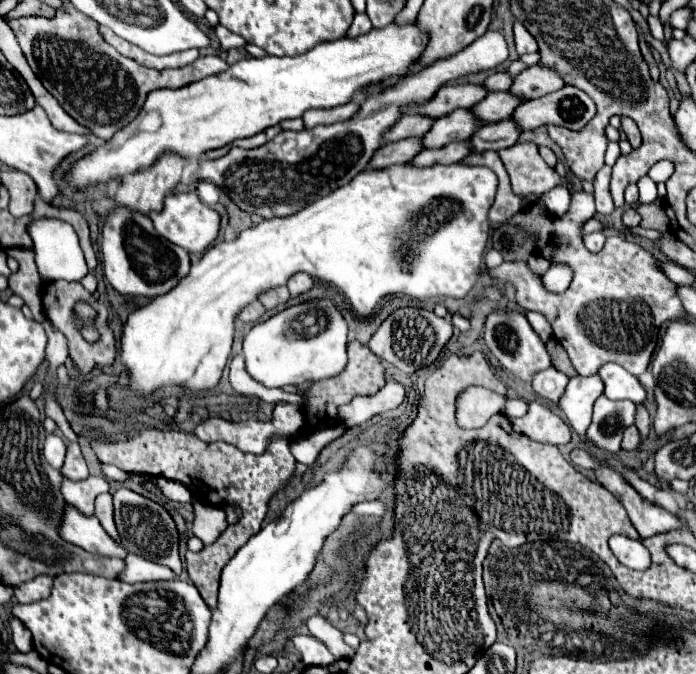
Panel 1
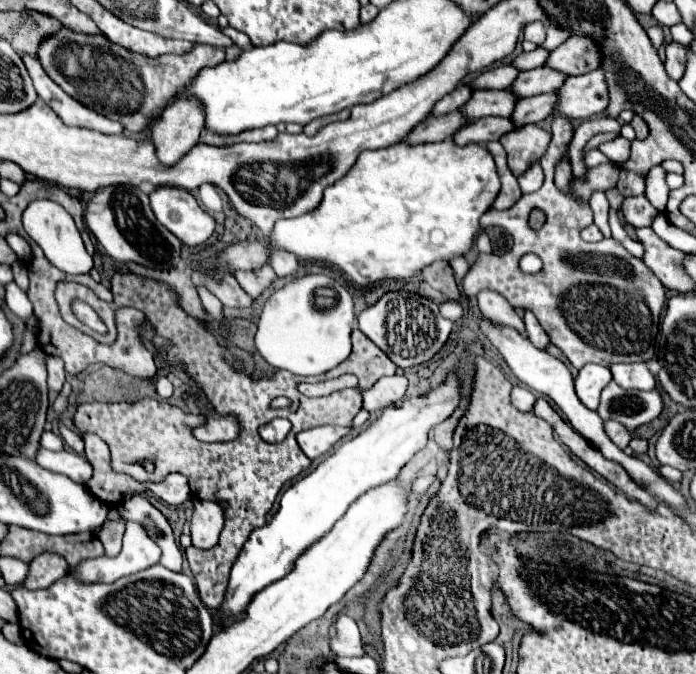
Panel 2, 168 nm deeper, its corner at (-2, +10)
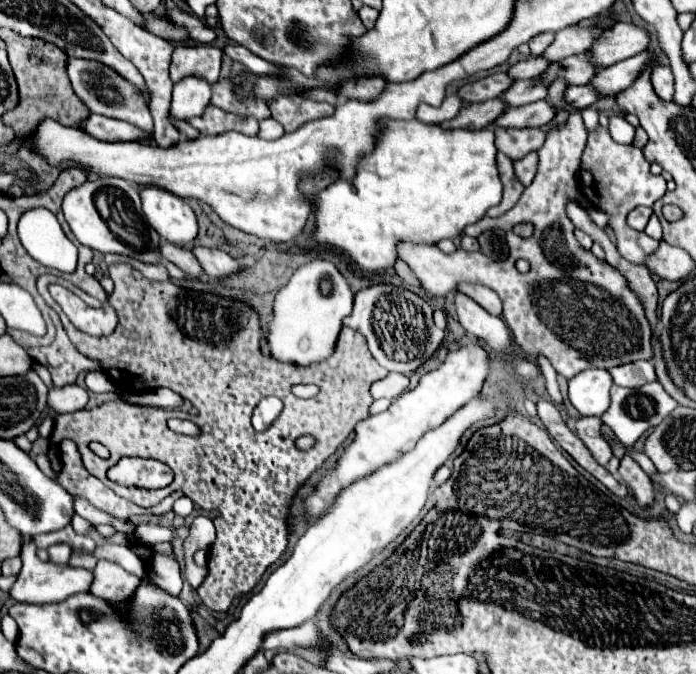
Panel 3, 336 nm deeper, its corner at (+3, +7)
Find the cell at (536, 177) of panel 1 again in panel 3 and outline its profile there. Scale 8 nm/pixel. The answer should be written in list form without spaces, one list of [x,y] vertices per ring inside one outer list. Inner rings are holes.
[[[495,127],[495,145],[501,153],[511,157],[513,161],[525,157],[531,151],[541,149],[545,143],[547,133],[541,129],[505,129],[505,127]]]

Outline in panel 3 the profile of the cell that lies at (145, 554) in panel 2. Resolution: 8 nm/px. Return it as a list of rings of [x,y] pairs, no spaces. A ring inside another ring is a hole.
[[[23,545],[21,561],[23,561],[21,575],[13,583],[13,587],[9,589],[9,595],[15,601],[19,601],[19,603],[51,603],[51,601],[63,601],[69,595],[75,595],[75,593],[81,593],[81,591],[89,591],[89,585],[91,585],[91,579],[93,579],[93,575],[89,571],[85,571],[85,569],[73,569],[69,565],[43,563],[37,557],[35,545]]]

